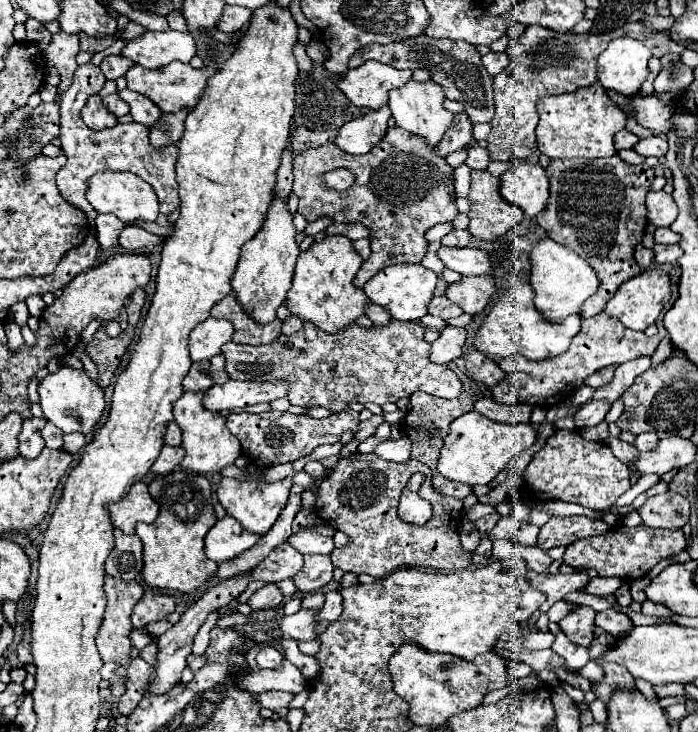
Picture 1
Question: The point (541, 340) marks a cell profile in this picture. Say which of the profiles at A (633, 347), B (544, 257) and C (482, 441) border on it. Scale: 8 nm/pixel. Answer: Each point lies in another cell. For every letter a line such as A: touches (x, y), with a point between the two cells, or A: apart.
A: touches (546, 357)
B: touches (541, 313)
C: apart

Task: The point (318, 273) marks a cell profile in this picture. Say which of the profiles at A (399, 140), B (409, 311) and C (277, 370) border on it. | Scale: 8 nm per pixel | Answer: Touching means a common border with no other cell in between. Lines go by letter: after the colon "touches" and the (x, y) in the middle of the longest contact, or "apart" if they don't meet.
A: touches (355, 276)
B: touches (366, 296)
C: touches (326, 331)

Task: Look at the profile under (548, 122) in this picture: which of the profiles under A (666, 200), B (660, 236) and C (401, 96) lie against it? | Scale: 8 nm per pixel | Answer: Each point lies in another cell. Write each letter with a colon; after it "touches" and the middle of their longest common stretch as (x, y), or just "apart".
A: apart
B: apart
C: apart

